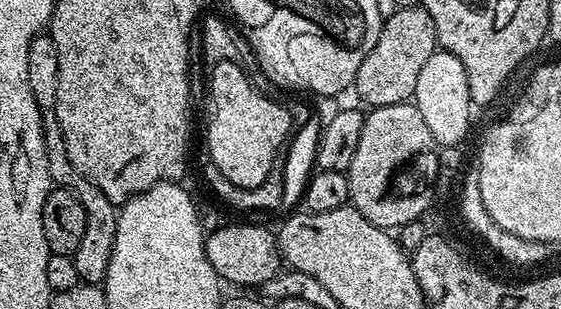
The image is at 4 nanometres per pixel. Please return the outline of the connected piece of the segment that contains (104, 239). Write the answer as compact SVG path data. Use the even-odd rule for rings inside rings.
M49 34L37 35L28 45L28 81L32 89L32 97L36 97L36 105L42 112L42 132L46 138L46 156L50 166L50 178L57 186L66 187L77 197L80 205L84 205L86 214L86 232L84 241L74 250L73 260L76 265L76 273L79 280L86 285L102 285L106 281L106 270L108 261L112 261L112 245L114 244L114 234L118 224L118 211L92 181L84 178L68 161L66 150L64 149L64 137L60 129L60 121L56 121L56 89L58 88L58 74L60 73L60 57L56 57L56 45L51 41Z

